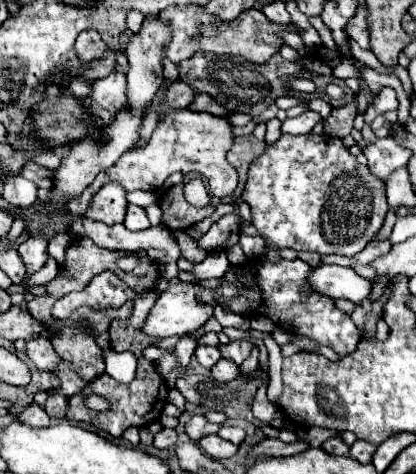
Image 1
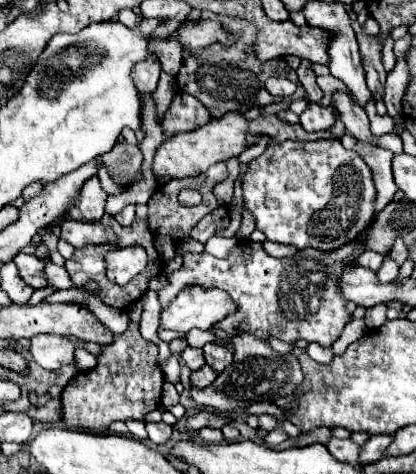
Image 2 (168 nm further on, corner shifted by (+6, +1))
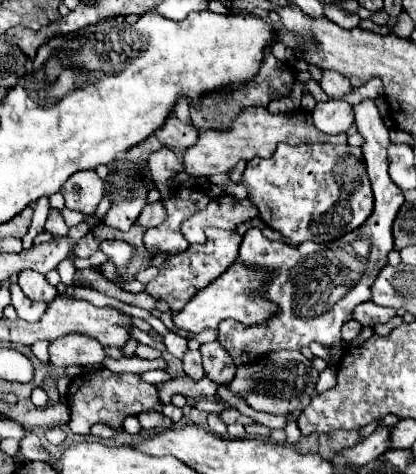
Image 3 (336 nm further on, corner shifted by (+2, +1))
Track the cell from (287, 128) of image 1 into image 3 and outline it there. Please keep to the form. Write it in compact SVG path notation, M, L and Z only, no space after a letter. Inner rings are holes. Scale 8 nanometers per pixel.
M345 100L317 102L313 110L313 124L325 134L347 132L353 124L353 108Z

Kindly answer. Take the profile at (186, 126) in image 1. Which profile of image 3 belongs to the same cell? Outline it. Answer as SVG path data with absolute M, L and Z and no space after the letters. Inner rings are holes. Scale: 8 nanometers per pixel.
M245 108L233 122L229 130L207 130L201 132L197 142L183 152L183 172L189 176L213 176L229 172L239 160L251 160L255 156L269 158L275 152L279 142L301 144L301 142L331 142L331 144L347 144L345 134L329 136L317 132L311 122L311 114L305 110L289 112L289 114L269 114L265 108Z

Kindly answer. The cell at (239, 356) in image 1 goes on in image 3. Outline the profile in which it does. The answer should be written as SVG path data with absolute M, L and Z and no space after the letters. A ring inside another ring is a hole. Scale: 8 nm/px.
M219 342L201 344L199 352L203 356L205 374L213 382L229 384L229 380L233 380L233 376L235 376L235 360L233 360L233 356Z

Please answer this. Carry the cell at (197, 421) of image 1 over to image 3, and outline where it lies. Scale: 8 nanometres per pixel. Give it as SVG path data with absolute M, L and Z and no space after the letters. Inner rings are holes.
M225 408L221 414L219 414L219 418L221 418L221 422L225 422L225 424L233 424L233 422L241 422L241 424L251 424L253 420L251 418L247 418L247 416L243 416L239 410L235 410L235 408Z

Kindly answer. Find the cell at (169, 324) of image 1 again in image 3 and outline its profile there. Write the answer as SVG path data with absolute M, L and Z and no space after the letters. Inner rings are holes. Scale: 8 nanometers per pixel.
M237 260L231 268L227 268L227 272L223 272L219 278L209 282L205 288L197 290L197 294L179 312L173 312L175 328L183 328L193 334L199 334L205 328L217 328L219 322L227 318L233 318L241 324L259 324L259 322L263 324L265 320L269 320L271 312L277 312L277 308L273 308L273 304L269 304L267 300L261 300L261 296L249 298L245 294L247 290L259 290L257 280L253 280L257 276L251 274L253 272L249 272L249 268L245 268L245 264Z

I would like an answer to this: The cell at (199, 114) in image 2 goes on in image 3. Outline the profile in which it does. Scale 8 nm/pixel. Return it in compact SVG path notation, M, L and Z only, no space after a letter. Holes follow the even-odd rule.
M169 116L167 122L155 132L155 136L169 148L177 148L177 150L185 150L189 146L195 144L199 132L193 126L193 122L181 122L177 116Z

